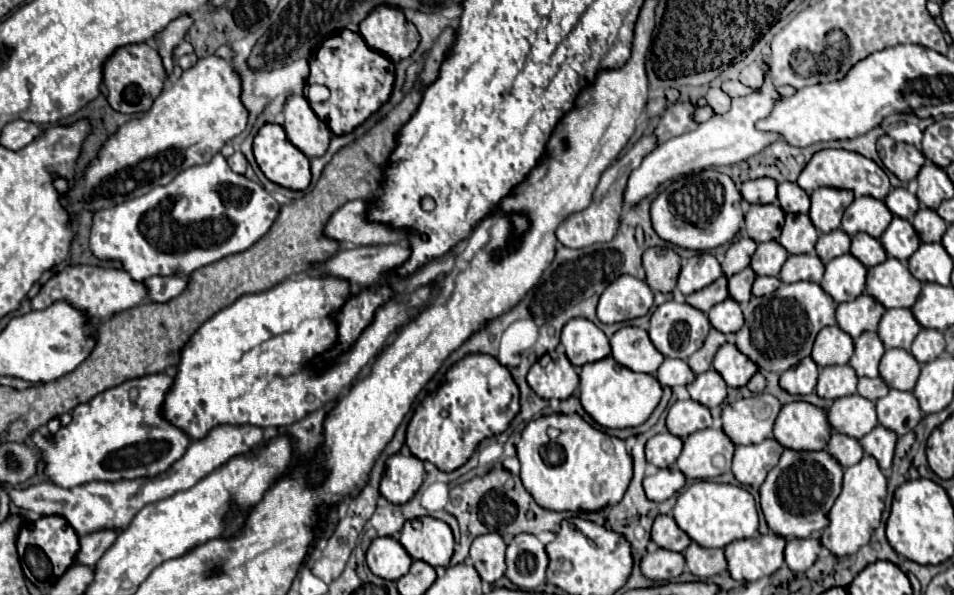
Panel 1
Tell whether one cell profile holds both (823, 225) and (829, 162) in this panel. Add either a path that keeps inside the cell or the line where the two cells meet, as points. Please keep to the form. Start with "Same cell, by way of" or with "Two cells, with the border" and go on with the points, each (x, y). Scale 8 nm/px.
Two cells, with the border (810, 195), (820, 187), (837, 187), (840, 189), (850, 189), (850, 191), (854, 192), (855, 198)

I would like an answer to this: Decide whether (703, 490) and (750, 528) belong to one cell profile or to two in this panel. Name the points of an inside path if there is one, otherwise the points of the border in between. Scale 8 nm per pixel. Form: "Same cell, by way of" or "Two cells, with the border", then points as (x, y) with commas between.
Same cell, by way of (718, 497)

